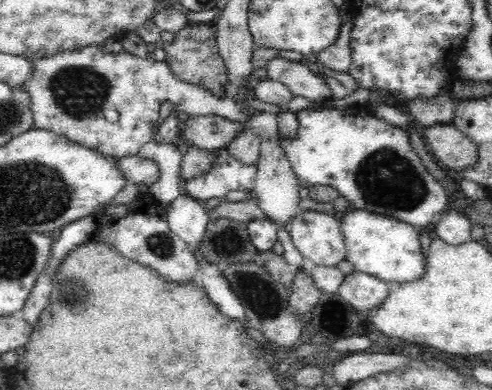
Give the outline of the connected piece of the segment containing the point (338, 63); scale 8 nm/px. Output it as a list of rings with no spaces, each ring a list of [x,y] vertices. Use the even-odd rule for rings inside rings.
[[[343,20],[341,30],[334,44],[318,53],[317,59],[328,69],[336,73],[346,73],[351,66],[349,41],[353,28],[353,20]]]

